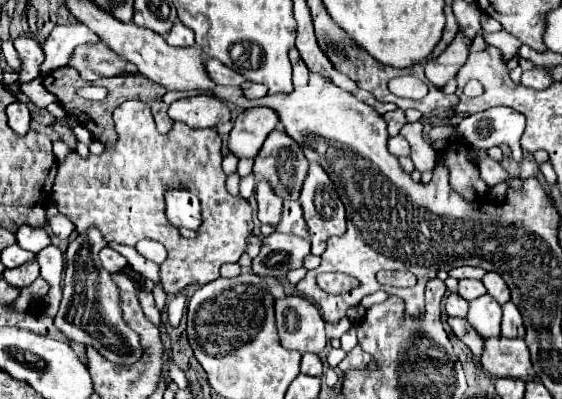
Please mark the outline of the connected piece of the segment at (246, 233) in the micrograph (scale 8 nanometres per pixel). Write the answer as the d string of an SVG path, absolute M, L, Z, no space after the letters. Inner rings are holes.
M126 101L118 109L114 109L114 123L118 131L118 141L114 147L106 147L100 157L82 159L78 153L70 153L64 163L58 165L58 175L52 187L52 195L56 207L62 215L66 215L78 229L78 233L86 233L90 225L98 227L106 241L116 241L120 245L136 245L140 239L156 239L168 249L166 261L160 265L162 287L168 295L180 293L184 287L198 283L204 285L220 277L220 267L224 263L236 263L240 255L248 247L248 237L254 233L252 223L252 207L246 199L234 197L226 189L226 173L222 171L222 139L216 129L190 129L184 123L174 123L168 135L156 131L150 107L140 101ZM170 187L182 187L194 195L198 195L202 203L202 225L198 229L196 239L180 237L178 229L172 227L164 217L164 193Z

